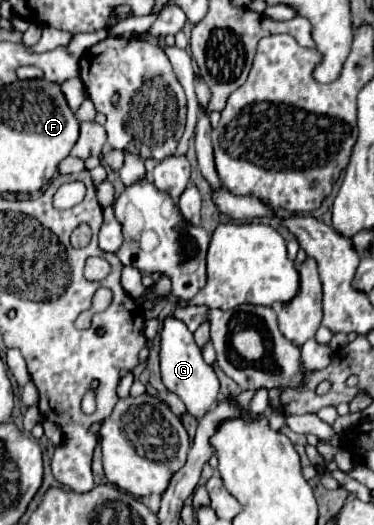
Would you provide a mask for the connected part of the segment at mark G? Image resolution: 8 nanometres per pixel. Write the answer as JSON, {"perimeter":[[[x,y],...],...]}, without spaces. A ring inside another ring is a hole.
{"perimeter":[[[173,316],[165,318],[163,322],[159,358],[161,358],[161,376],[163,376],[163,384],[167,386],[167,390],[175,392],[183,400],[189,416],[203,418],[213,408],[213,404],[219,400],[219,380],[213,368],[205,364],[201,350],[197,348],[193,340],[193,334],[185,328],[185,324],[181,324],[181,320]]]}

